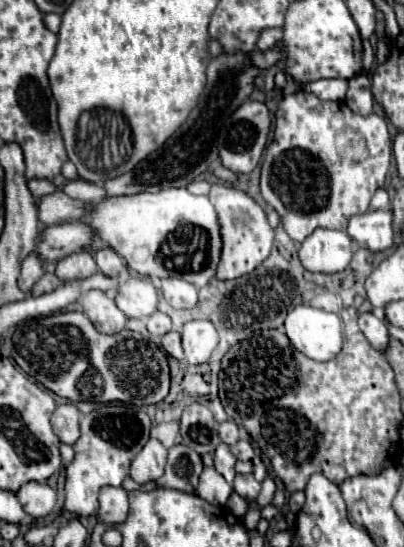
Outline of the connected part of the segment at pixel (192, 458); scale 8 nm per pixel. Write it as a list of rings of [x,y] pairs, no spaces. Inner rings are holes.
[[[175,444],[169,448],[165,474],[157,480],[157,486],[193,494],[201,472],[203,472],[201,454],[197,454],[193,448],[185,444]]]

